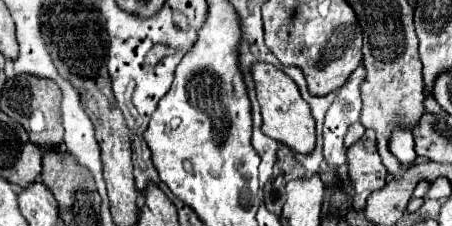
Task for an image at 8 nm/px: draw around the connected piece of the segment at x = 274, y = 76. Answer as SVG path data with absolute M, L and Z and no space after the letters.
M264 62L252 64L252 78L256 84L256 96L258 96L258 104L260 104L260 112L262 112L262 132L266 136L286 144L294 152L308 154L316 142L314 118L308 110L308 104L302 100L294 80L290 76L286 76L280 68L276 68L272 64L264 64Z

